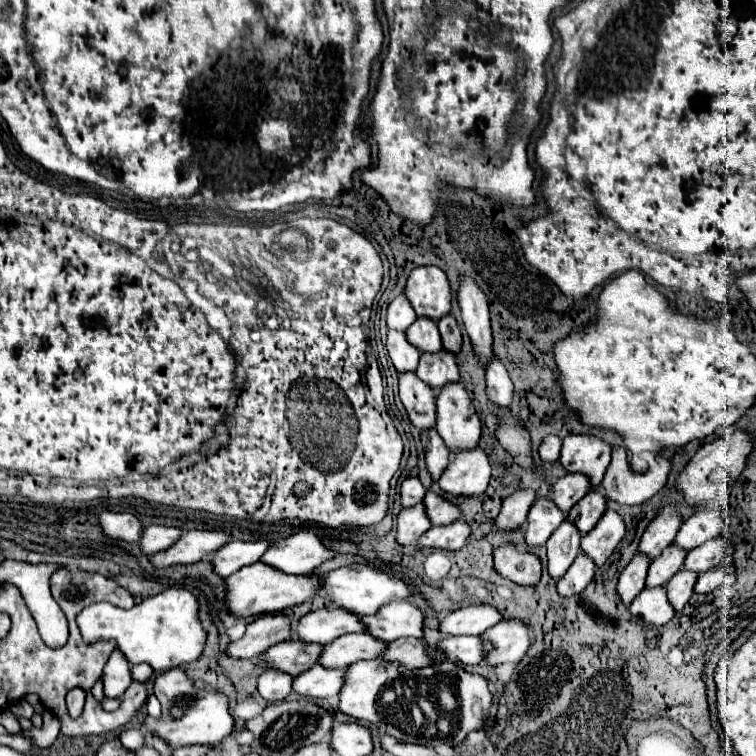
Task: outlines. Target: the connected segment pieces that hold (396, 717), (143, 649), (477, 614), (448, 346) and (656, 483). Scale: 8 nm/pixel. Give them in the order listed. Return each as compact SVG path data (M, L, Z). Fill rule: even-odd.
M376 658L354 662L346 668L338 710L346 716L376 724L378 730L400 742L424 744L432 748L440 744L456 746L470 730L482 728L488 718L490 704L492 694L486 678L468 674L454 662L400 672L396 666L386 666L386 662Z
M168 588L158 596L146 598L130 610L122 610L108 602L96 602L76 616L76 624L86 644L112 640L116 642L116 648L126 656L130 666L146 662L156 672L166 672L174 666L182 666L176 662L194 662L202 654L206 642L206 632L198 620L198 602L194 594L184 588Z
M488 604L466 606L450 612L438 624L444 636L480 636L502 620L500 612Z
M450 314L448 318L442 318L438 322L438 330L440 330L440 336L442 336L444 350L448 350L450 354L456 356L460 352L460 346L462 346L462 334L460 334L460 328L458 328L454 316Z
M612 448L612 462L602 480L602 488L608 500L622 506L638 506L650 500L664 484L670 472L670 462L664 456L656 456L648 472L634 472L626 462L624 448Z

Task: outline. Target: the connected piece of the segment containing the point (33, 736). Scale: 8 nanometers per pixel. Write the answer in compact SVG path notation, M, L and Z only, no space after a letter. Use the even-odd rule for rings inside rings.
M46 710L44 712L44 726L42 728L21 730L19 734L30 738L30 742L32 742L34 748L40 748L40 750L50 748L56 742L58 734L60 734L60 720L52 712Z

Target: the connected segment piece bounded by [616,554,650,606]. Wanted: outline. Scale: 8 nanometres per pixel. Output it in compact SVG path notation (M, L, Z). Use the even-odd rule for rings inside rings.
M636 554L632 558L632 562L620 574L616 590L618 590L622 604L630 606L632 600L644 590L644 578L646 578L646 572L648 572L648 564L650 562L646 558L640 558L640 554Z

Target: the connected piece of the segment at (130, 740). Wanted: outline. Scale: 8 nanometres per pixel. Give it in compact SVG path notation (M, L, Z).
M128 728L128 730L122 730L122 732L120 732L118 740L122 742L124 748L136 750L136 748L140 748L140 746L144 744L144 732L138 730L138 728Z

